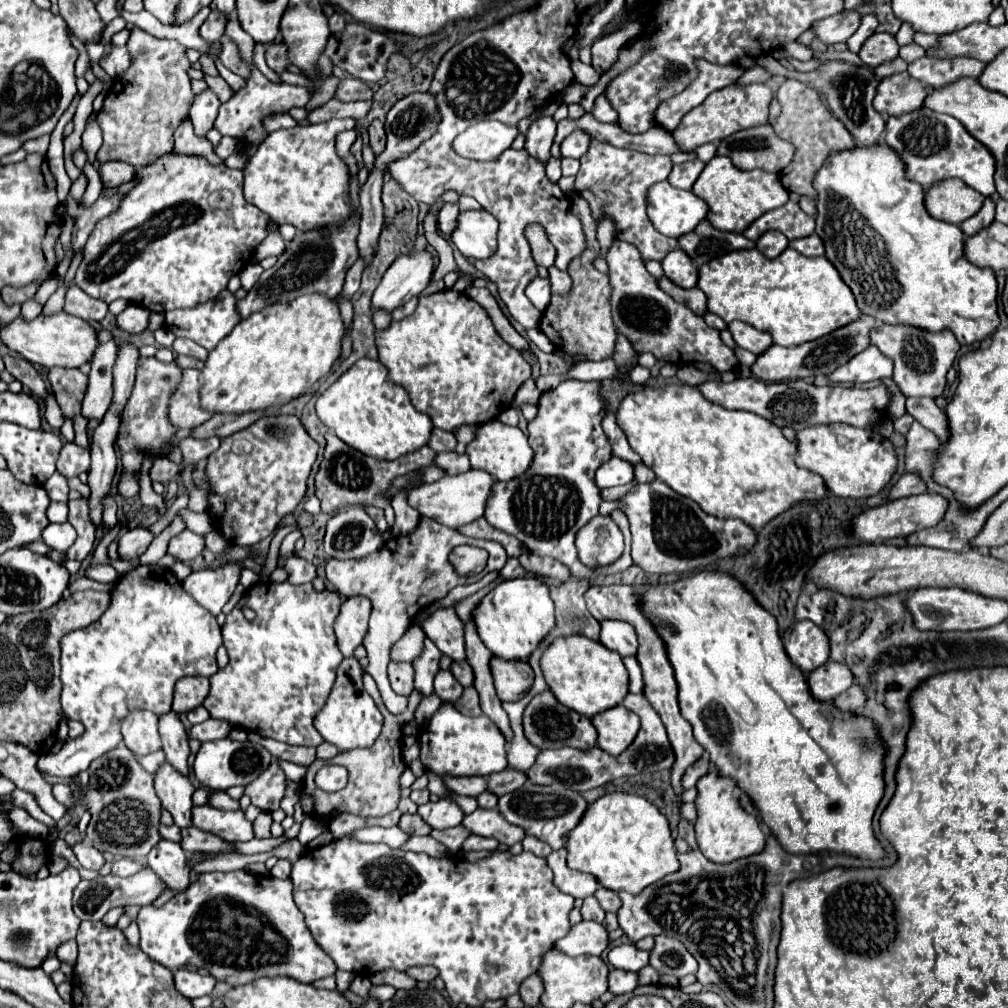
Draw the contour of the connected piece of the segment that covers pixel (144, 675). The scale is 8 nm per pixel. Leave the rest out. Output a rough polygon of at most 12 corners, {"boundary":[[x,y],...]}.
{"boundary":[[138,566],[62,648],[86,732],[38,770],[72,778],[136,708],[212,676],[220,626],[172,570]]}

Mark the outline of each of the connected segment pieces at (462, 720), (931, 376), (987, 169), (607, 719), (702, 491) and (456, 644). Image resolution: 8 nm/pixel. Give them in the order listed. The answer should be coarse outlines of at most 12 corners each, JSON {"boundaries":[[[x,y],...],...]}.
{"boundaries":[[[444,702],[420,732],[420,762],[438,776],[508,766],[486,716]],[[880,324],[906,398],[942,396],[960,344],[950,332]],[[918,108],[884,144],[928,188],[960,178],[992,196],[996,158],[956,118]],[[622,704],[596,714],[598,746],[618,756],[640,718]],[[694,386],[616,418],[680,496],[758,530],[830,496],[796,444]],[[440,608],[422,630],[442,654],[466,656],[464,624],[454,608]]]}

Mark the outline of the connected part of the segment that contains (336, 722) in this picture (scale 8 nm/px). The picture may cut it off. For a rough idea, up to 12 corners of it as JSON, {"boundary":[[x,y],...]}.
{"boundary":[[344,658],[314,726],[338,750],[366,748],[384,716]]}

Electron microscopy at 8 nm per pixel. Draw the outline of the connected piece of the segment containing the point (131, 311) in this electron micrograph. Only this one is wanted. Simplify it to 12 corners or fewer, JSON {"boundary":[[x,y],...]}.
{"boundary":[[130,304],[116,316],[122,330],[144,332],[150,322],[146,308]]}

